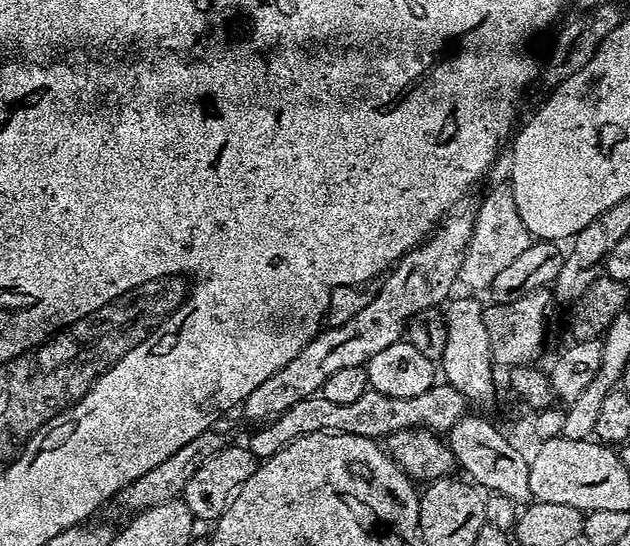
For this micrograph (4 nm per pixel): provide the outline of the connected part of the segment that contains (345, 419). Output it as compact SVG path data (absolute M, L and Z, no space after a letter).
M437 382L425 394L411 398L388 397L386 394L370 390L363 394L363 398L355 402L346 402L343 406L339 406L339 402L327 402L327 398L318 394L311 398L303 398L303 402L295 402L291 410L262 423L258 427L261 429L247 440L247 447L252 450L258 461L263 461L268 456L283 450L283 446L295 442L295 438L303 438L307 434L316 432L342 432L366 436L376 441L394 436L396 432L410 430L428 430L445 434L451 426L455 426L455 422L459 422L461 416L466 415L465 407L467 407L465 397L459 394L459 390L444 382Z

